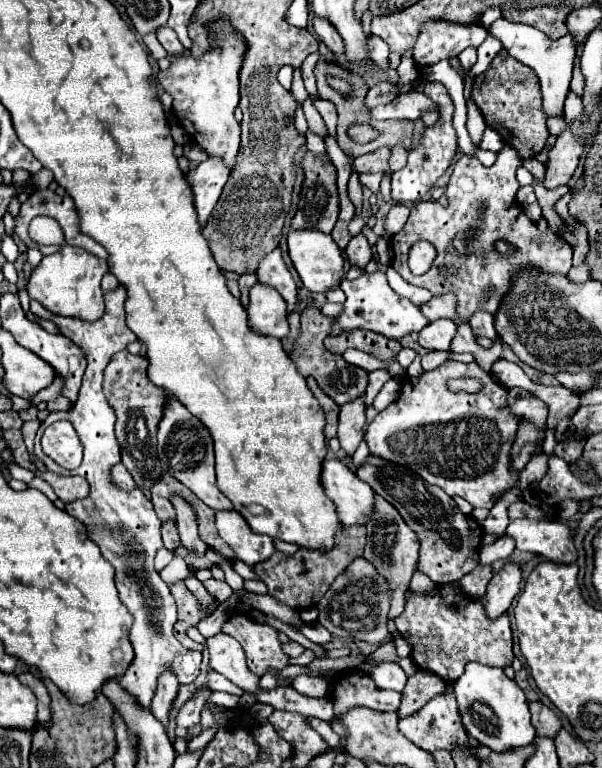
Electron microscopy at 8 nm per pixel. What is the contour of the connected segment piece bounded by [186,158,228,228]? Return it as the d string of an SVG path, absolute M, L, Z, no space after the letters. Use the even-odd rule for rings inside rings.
M218 158L204 160L186 174L186 182L192 186L194 208L198 214L200 228L206 226L206 220L210 218L226 180L228 180L228 168Z

